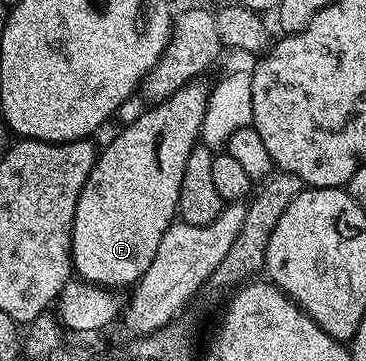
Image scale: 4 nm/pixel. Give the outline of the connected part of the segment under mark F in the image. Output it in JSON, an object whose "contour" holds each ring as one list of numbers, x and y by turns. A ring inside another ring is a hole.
{"contour":[[194,79,167,98,167,100,146,108,134,122,124,126,121,134,106,149,100,150,99,156,81,194,73,216,73,268,80,280,91,285,108,287,121,291,124,285,133,287,137,280,151,267,155,251,159,251,159,239,174,224,178,216,179,187,183,183,183,171,193,146,201,136,203,115,211,92,204,80]]}

